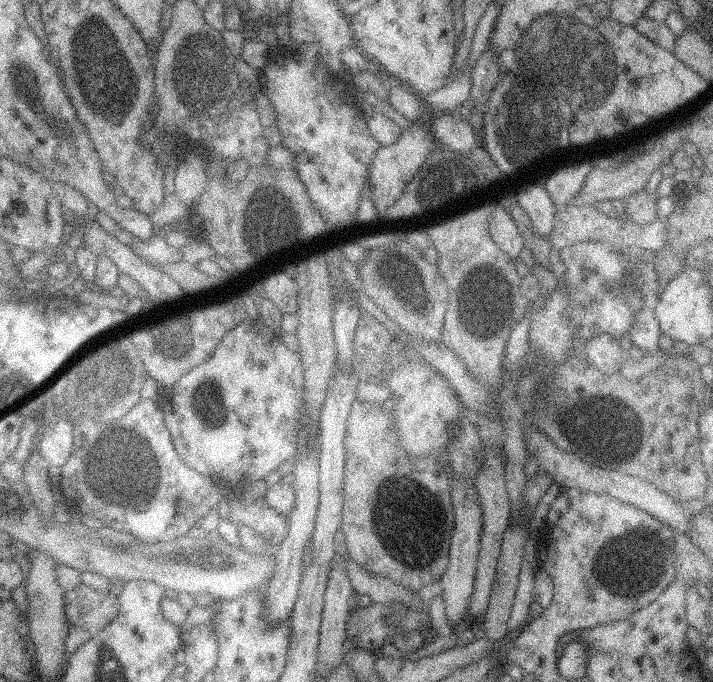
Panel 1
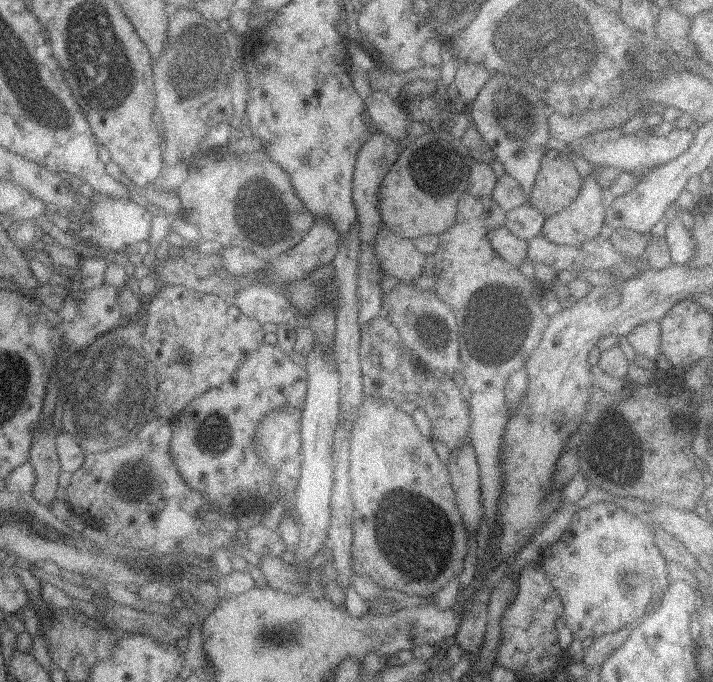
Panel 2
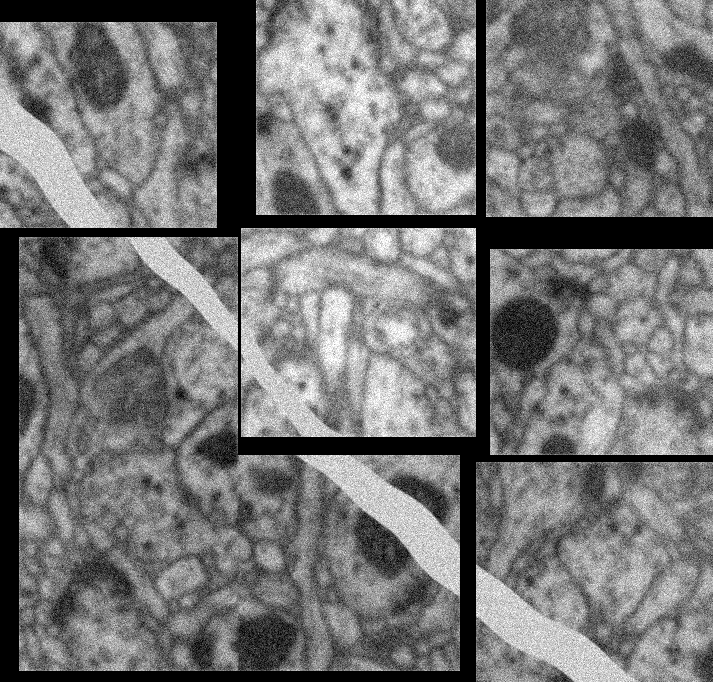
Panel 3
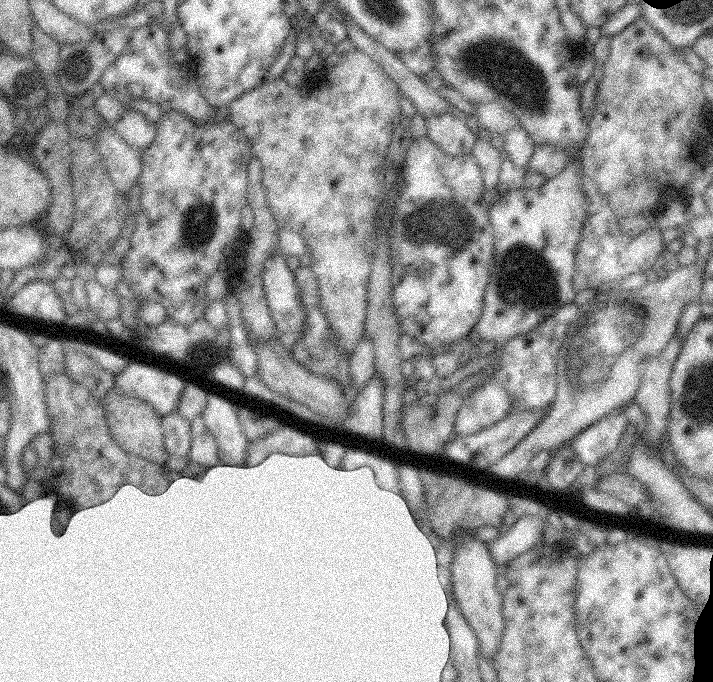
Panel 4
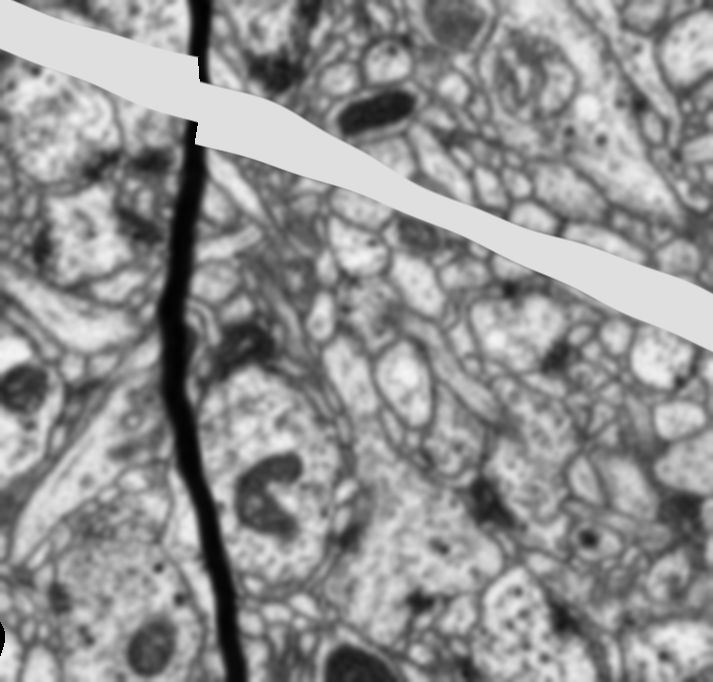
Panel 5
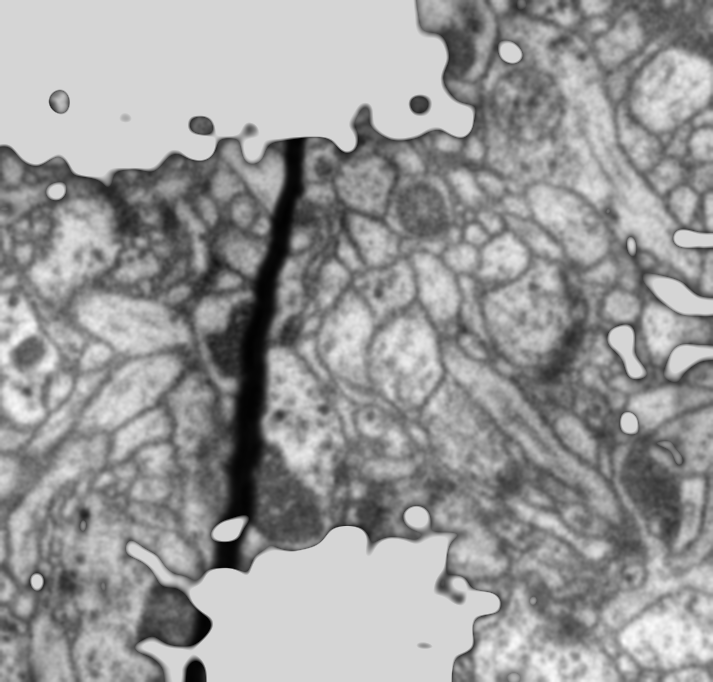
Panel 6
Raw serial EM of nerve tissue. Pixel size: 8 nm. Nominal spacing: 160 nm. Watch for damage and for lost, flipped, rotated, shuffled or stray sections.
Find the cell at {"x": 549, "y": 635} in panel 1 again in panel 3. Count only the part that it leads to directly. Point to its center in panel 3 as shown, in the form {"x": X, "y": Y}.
{"x": 614, "y": 560}

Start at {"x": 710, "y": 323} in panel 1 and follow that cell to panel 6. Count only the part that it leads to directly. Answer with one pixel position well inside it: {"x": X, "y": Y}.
{"x": 676, "y": 337}

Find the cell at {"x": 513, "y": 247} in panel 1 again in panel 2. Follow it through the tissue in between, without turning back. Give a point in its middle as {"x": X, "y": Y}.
{"x": 514, "y": 251}

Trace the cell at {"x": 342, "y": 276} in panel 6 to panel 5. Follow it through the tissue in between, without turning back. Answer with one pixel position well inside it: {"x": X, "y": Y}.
{"x": 321, "y": 324}

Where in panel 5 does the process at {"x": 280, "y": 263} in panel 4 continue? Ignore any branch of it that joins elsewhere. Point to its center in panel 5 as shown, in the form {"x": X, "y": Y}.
{"x": 401, "y": 374}

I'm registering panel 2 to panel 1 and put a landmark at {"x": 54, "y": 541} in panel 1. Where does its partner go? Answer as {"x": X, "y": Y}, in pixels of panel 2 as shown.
{"x": 59, "y": 552}

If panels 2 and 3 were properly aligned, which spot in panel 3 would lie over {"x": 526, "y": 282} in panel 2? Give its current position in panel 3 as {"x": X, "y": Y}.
{"x": 551, "y": 291}

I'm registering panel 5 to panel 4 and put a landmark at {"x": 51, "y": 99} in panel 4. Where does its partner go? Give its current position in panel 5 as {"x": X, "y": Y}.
{"x": 688, "y": 553}

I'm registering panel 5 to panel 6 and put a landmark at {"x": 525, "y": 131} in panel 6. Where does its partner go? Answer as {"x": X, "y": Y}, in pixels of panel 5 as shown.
{"x": 535, "y": 110}

